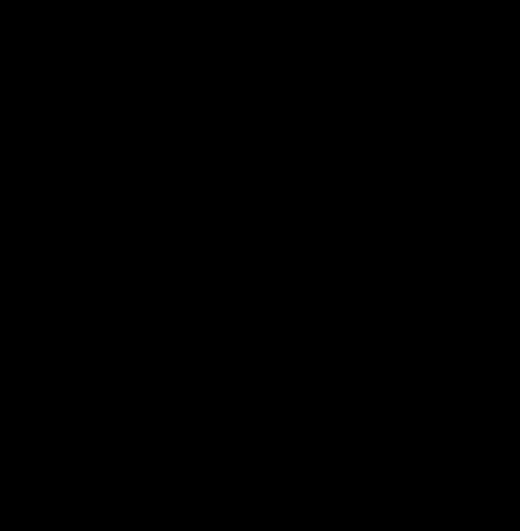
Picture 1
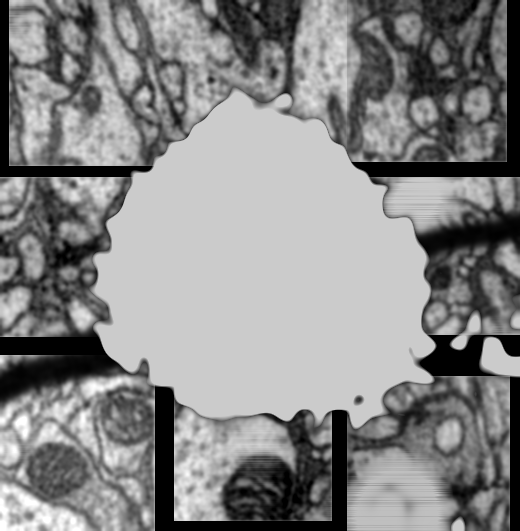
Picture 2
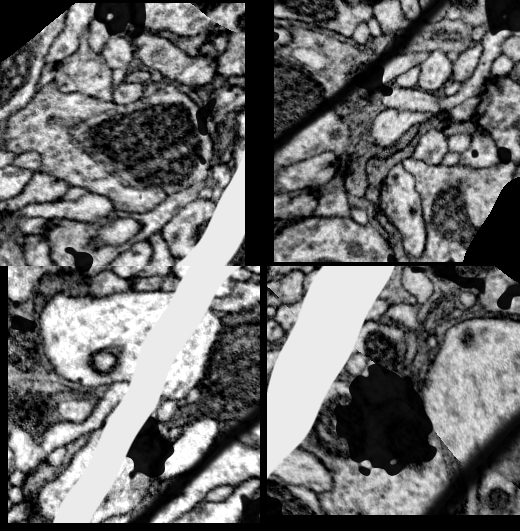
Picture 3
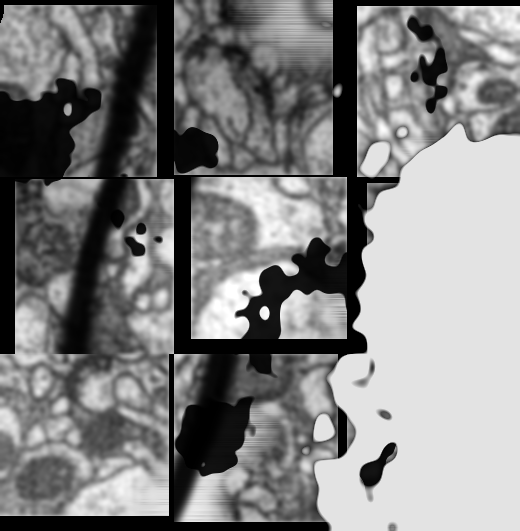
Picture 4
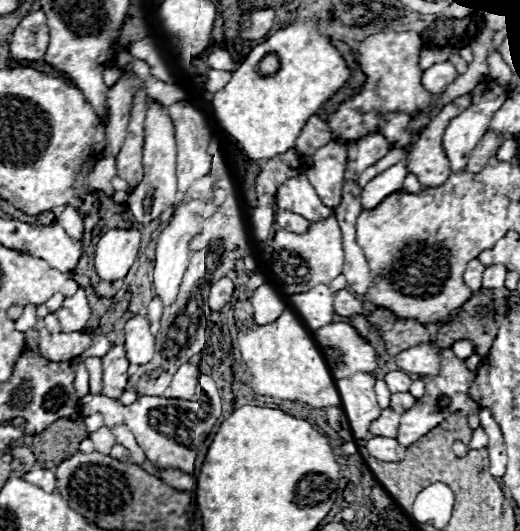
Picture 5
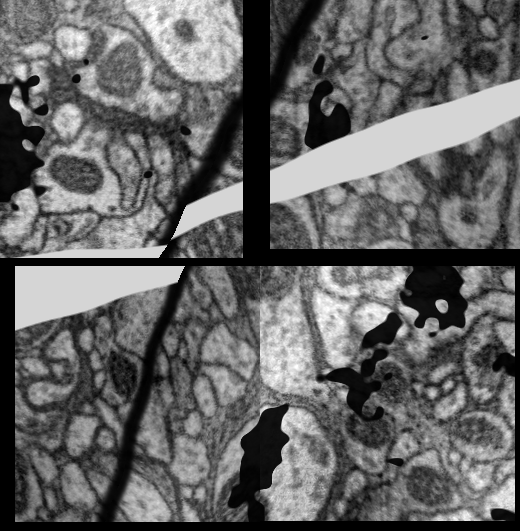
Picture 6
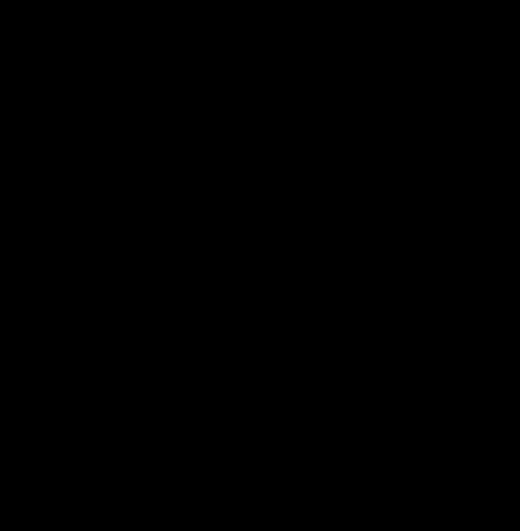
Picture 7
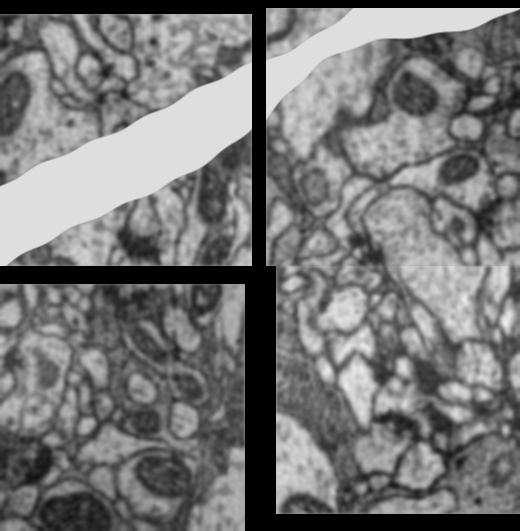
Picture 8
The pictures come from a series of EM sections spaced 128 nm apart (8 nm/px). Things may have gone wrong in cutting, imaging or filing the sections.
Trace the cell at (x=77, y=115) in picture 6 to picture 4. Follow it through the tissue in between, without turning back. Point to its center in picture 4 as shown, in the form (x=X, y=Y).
(x=263, y=57)

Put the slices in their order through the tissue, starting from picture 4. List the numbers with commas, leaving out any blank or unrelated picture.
4, 3, 5, 8, 2, 6

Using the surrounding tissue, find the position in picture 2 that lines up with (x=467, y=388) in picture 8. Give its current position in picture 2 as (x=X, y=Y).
(x=437, y=303)

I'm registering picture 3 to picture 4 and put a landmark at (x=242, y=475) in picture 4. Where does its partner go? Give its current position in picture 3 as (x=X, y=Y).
(x=368, y=38)

